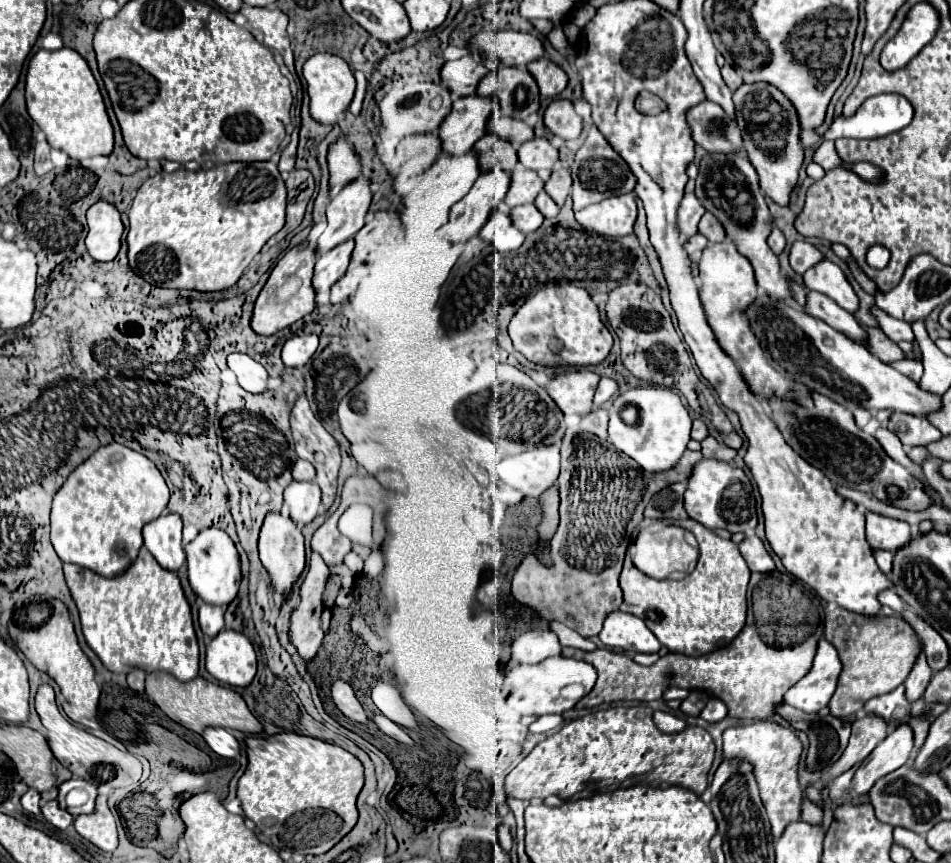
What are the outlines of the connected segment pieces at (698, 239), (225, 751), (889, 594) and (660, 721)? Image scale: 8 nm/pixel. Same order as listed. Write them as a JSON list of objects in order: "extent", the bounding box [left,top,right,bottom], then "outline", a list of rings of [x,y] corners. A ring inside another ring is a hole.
[{"extent":[685,233,709,261],"outline":[[[697,233],[697,235],[693,235],[691,239],[687,239],[685,249],[687,249],[689,257],[691,257],[693,261],[697,261],[697,259],[701,257],[701,251],[703,251],[707,245],[709,245],[709,241],[707,241],[707,239],[705,239],[701,233]]]},{"extent":[203,727,239,759],"outline":[[[207,727],[203,731],[203,739],[219,757],[223,757],[223,759],[237,759],[239,757],[239,743],[227,729]]]},{"extent":[879,591,905,613],"outline":[[[883,591],[883,595],[879,595],[879,601],[883,605],[891,607],[895,613],[903,613],[905,611],[905,601],[895,591]]]},{"extent":[653,711,688,733],"outline":[[[655,711],[655,713],[653,713],[653,719],[655,719],[655,725],[657,725],[663,733],[677,733],[677,731],[683,731],[685,727],[688,727],[688,723],[685,723],[683,719],[677,719],[675,715],[663,713],[663,711]]]}]

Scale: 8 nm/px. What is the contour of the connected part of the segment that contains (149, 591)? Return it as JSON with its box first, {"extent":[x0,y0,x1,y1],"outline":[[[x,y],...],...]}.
{"extent":[63,547,199,681],"outline":[[[145,547],[135,563],[113,579],[105,579],[73,563],[65,563],[63,569],[71,595],[79,607],[87,645],[109,671],[121,673],[123,667],[135,667],[145,673],[167,671],[179,681],[197,677],[199,645],[191,605],[185,599],[179,577],[163,569]]]}

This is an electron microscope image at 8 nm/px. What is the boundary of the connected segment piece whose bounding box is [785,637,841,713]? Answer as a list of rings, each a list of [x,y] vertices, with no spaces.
[[[821,637],[811,671],[787,691],[785,703],[805,713],[817,713],[819,709],[827,707],[839,673],[841,661],[837,651],[825,637]]]

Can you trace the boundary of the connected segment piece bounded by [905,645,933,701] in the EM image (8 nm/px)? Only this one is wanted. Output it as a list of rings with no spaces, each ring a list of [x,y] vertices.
[[[921,645],[919,657],[917,657],[917,661],[915,661],[915,665],[913,665],[907,681],[905,681],[905,689],[907,689],[907,699],[909,701],[915,701],[915,699],[919,699],[923,695],[923,691],[925,691],[931,675],[933,675],[933,669],[929,667],[927,657],[925,657],[925,647]]]

